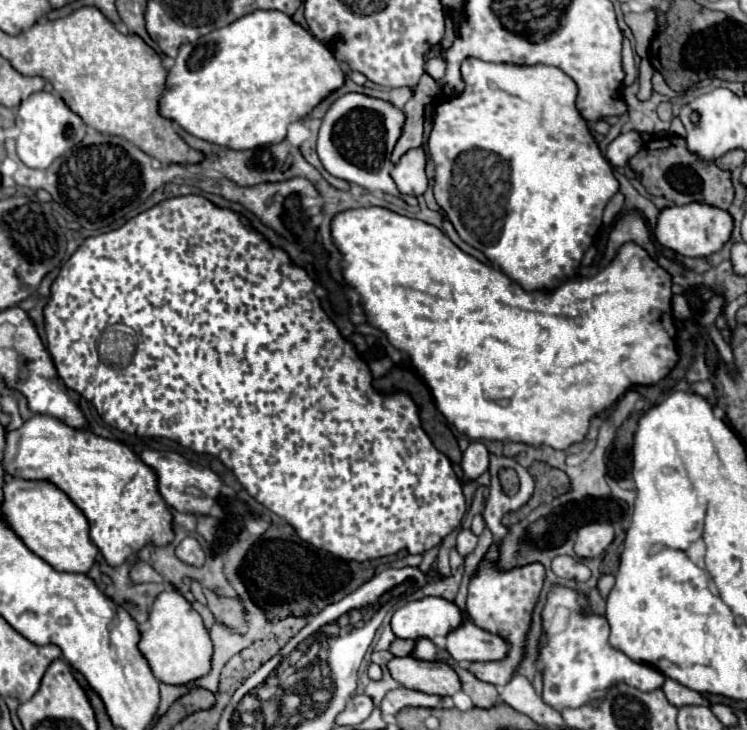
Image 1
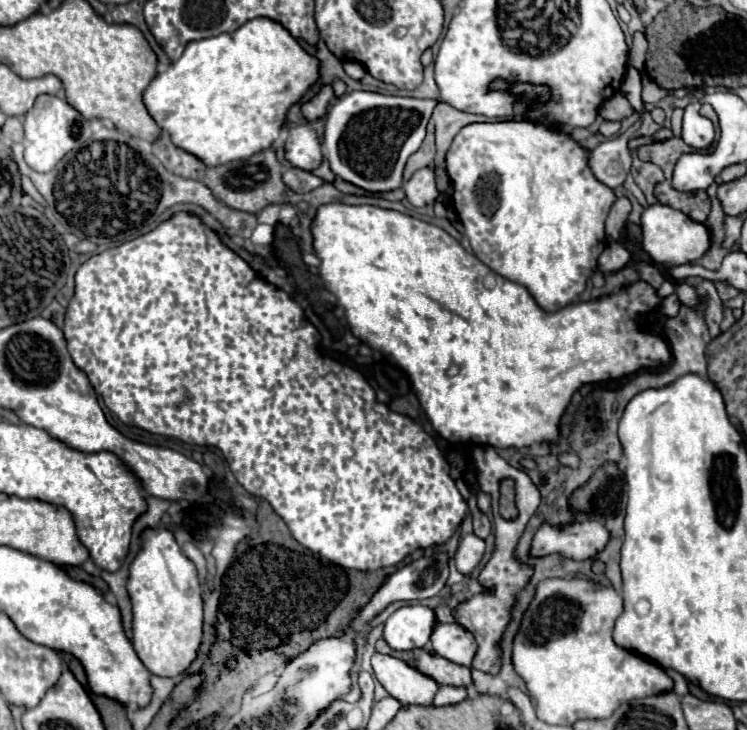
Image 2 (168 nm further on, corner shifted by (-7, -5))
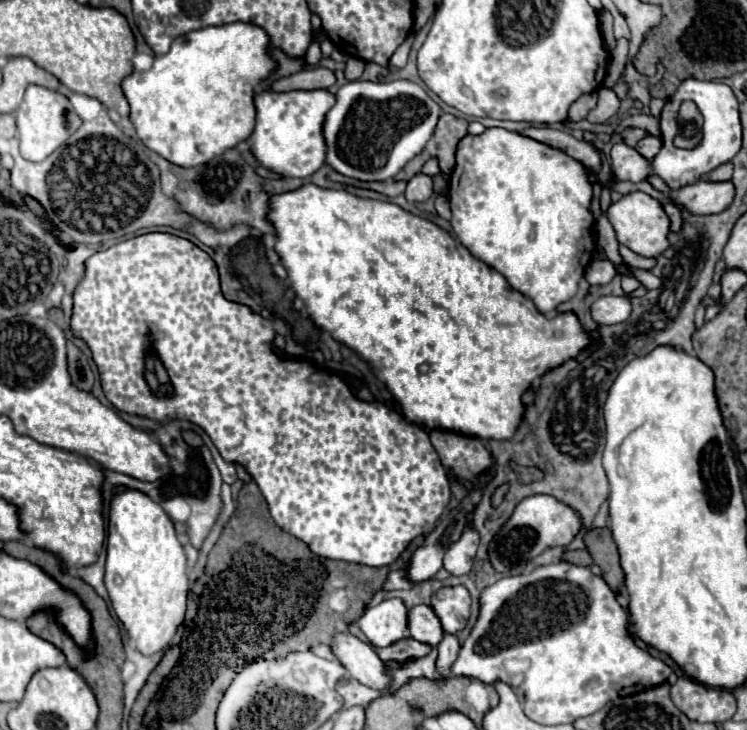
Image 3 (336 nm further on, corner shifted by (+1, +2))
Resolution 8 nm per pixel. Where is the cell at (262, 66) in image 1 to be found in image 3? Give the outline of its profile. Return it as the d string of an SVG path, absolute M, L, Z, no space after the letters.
M228 23L228 27L204 27L200 31L190 31L188 35L180 35L166 55L154 57L150 71L134 71L122 81L124 97L130 103L128 117L138 139L148 149L178 167L198 167L248 139L256 111L252 107L254 87L266 79L272 69L274 61L268 51L268 35L264 35L260 27L252 27L250 23Z

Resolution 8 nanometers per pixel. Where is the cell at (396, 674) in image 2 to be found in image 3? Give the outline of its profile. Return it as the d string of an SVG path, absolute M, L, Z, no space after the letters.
M342 631L334 635L330 649L336 655L336 659L346 667L352 679L378 691L384 691L390 685L390 675L388 671L384 671L380 657L368 643L360 641L352 633Z

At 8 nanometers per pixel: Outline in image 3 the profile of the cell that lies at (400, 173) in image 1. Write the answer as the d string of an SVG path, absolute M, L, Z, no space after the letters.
M416 175L408 181L408 187L406 187L406 199L412 201L412 203L420 203L420 201L426 201L430 199L432 195L432 177L428 175Z

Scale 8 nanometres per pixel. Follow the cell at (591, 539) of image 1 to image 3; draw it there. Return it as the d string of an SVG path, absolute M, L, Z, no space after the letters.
M530 495L514 507L510 519L500 527L500 531L492 539L488 547L490 563L498 573L510 573L512 569L524 565L528 559L538 557L548 547L566 547L580 531L580 527L580 517L566 503L554 499L552 495Z

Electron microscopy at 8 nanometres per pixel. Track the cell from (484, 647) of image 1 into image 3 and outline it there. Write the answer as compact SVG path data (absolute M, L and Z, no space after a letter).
M416 605L408 609L408 629L410 629L410 637L428 643L432 647L438 645L440 635L444 635L440 621L436 619L434 611L428 605Z

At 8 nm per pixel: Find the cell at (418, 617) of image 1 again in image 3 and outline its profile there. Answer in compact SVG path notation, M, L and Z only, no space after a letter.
M384 599L376 607L368 607L358 619L358 627L372 647L388 647L404 637L408 629L408 609L400 599Z

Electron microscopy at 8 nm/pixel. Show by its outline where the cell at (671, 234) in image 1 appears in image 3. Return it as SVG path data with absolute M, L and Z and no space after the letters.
M642 191L628 193L620 201L612 203L606 209L604 215L612 223L618 243L626 245L634 253L638 253L642 257L658 257L662 251L666 251L666 247L668 247L668 239L666 237L670 233L670 221L668 221L668 215L662 209L660 201L652 199L650 195L646 195Z

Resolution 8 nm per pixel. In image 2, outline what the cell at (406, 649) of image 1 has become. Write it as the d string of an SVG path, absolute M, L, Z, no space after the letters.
M378 640L376 642L376 650L380 654L390 654L394 658L400 658L412 666L416 666L420 672L436 678L438 684L442 686L454 686L454 688L470 688L474 682L472 682L472 674L470 674L470 668L466 666L456 666L452 662L448 662L446 658L442 656L432 656L428 654L424 648L414 648L414 650L408 650L408 652L398 652L398 650L392 650L384 640Z

